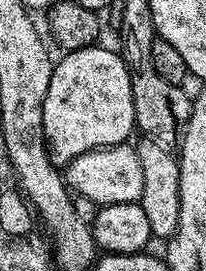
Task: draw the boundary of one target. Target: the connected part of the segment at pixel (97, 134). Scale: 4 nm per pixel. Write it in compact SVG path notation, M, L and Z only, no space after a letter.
M102 44L85 46L79 50L72 50L61 55L62 59L54 62L54 71L52 72L52 80L48 84L48 96L44 96L44 124L42 131L46 137L46 148L50 152L50 161L59 168L69 166L72 160L76 160L76 156L80 156L84 152L92 152L93 150L102 150L105 146L120 146L127 141L126 138L131 133L135 133L134 124L134 105L132 104L132 84L130 83L130 73L126 67L125 60L122 59L121 53L117 49L105 50Z

